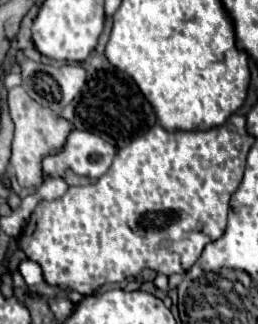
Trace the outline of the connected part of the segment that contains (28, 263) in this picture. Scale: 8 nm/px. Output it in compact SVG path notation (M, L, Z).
M23 260L23 262L19 264L19 270L21 270L21 274L23 274L23 278L25 278L25 282L27 282L29 286L43 282L43 272L41 272L41 266L39 266L37 262L33 262L33 260Z

